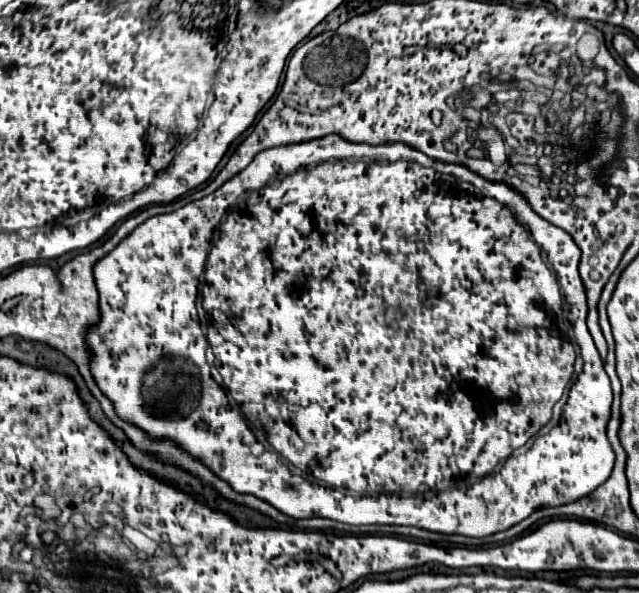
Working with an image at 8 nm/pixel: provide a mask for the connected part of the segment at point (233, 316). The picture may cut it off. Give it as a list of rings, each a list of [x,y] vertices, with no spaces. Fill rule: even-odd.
[[[326,135],[326,137],[320,137],[320,139],[304,141],[304,143],[290,145],[290,147],[272,147],[272,149],[266,149],[266,151],[258,153],[258,157],[254,157],[254,161],[252,161],[242,173],[234,175],[230,181],[226,181],[224,185],[218,187],[212,195],[208,195],[208,197],[204,197],[204,199],[200,199],[200,201],[192,201],[192,203],[188,203],[186,207],[182,207],[182,209],[178,209],[178,211],[172,211],[172,213],[166,213],[166,215],[150,217],[148,221],[144,221],[142,225],[138,225],[128,237],[124,237],[124,239],[118,243],[118,247],[116,247],[114,251],[110,251],[106,257],[102,257],[102,259],[94,265],[94,279],[96,279],[98,293],[100,293],[100,323],[94,325],[94,327],[90,329],[90,333],[88,333],[88,345],[90,345],[90,349],[92,349],[92,365],[90,365],[90,367],[92,367],[92,375],[94,375],[96,383],[98,383],[98,387],[102,389],[102,393],[108,395],[108,397],[114,401],[116,411],[118,411],[118,415],[120,415],[124,421],[130,421],[130,423],[142,427],[142,429],[148,431],[150,435],[156,435],[156,437],[172,437],[182,449],[186,449],[186,451],[190,451],[194,457],[198,457],[198,459],[200,459],[204,465],[208,465],[218,477],[222,477],[224,481],[228,481],[236,491],[240,491],[240,493],[252,493],[252,495],[256,495],[256,497],[268,501],[270,505],[274,505],[276,509],[280,509],[282,513],[286,513],[286,515],[290,515],[290,517],[294,517],[294,519],[326,517],[326,519],[334,519],[334,521],[348,523],[348,525],[372,525],[372,523],[376,523],[376,525],[412,525],[412,527],[420,527],[420,529],[428,529],[428,531],[438,531],[438,533],[458,533],[458,535],[466,535],[466,537],[488,537],[488,535],[492,535],[492,533],[504,531],[504,529],[508,529],[508,527],[512,527],[512,525],[524,521],[524,519],[530,517],[536,509],[566,505],[566,503],[578,501],[580,497],[586,497],[588,493],[592,493],[598,485],[602,485],[602,483],[610,477],[610,471],[612,471],[612,465],[614,465],[614,453],[612,453],[612,447],[610,447],[610,443],[608,443],[608,439],[606,439],[606,425],[608,425],[608,419],[610,419],[610,405],[612,405],[612,387],[610,387],[610,379],[608,379],[608,375],[606,375],[606,371],[604,371],[604,363],[602,363],[602,359],[600,359],[600,353],[598,353],[598,349],[596,349],[596,345],[594,345],[594,341],[592,341],[592,335],[588,333],[588,327],[586,327],[586,293],[584,293],[582,279],[580,279],[580,275],[578,275],[580,249],[578,249],[578,245],[574,243],[574,239],[572,239],[566,231],[562,231],[560,227],[554,227],[552,223],[548,223],[546,219],[542,219],[538,213],[534,213],[532,207],[530,207],[530,205],[528,205],[528,203],[526,203],[514,189],[510,189],[510,187],[506,187],[506,185],[502,185],[502,183],[490,183],[490,181],[482,179],[480,175],[472,173],[472,171],[470,171],[468,167],[464,167],[464,165],[452,165],[452,163],[450,163],[450,173],[436,173],[436,171],[434,171],[434,165],[418,165],[418,161],[414,161],[414,163],[412,163],[412,161],[398,161],[398,169],[394,169],[394,181],[402,181],[402,193],[398,193],[398,197],[394,197],[394,205],[390,205],[390,209],[394,209],[394,213],[398,213],[398,217],[402,217],[402,221],[406,221],[406,225],[410,225],[410,233],[406,233],[406,237],[402,237],[402,233],[394,233],[394,245],[378,245],[378,229],[370,229],[370,233],[366,233],[366,229],[362,229],[362,225],[358,225],[358,221],[338,221],[338,229],[334,229],[334,233],[322,233],[322,229],[318,229],[318,225],[322,225],[322,221],[326,221],[326,217],[322,217],[322,209],[318,209],[318,181],[322,181],[322,173],[326,173],[326,169],[330,169],[330,165],[326,165],[326,161],[346,161],[346,165],[354,165],[354,161],[362,161],[362,157],[374,157],[374,149],[370,149],[370,145],[354,145],[354,143],[350,143],[350,141],[342,139],[342,137],[338,137],[338,135]],[[218,225],[220,225],[220,239],[218,239],[218,241],[212,245],[212,249],[210,249],[210,241],[212,241],[212,235],[214,235],[214,231],[218,229]],[[540,249],[546,253],[546,259],[550,261],[550,265],[552,265],[552,269],[556,271],[556,277],[558,277],[558,281],[560,281],[560,285],[562,285],[564,299],[566,299],[566,309],[568,309],[568,321],[570,321],[570,325],[572,325],[572,329],[574,329],[574,337],[576,337],[576,341],[578,341],[580,355],[582,355],[582,359],[584,359],[584,369],[582,369],[582,373],[578,375],[576,383],[572,385],[572,389],[570,389],[570,393],[568,393],[568,401],[566,401],[566,407],[564,407],[564,419],[562,419],[562,423],[556,425],[554,429],[550,429],[548,433],[542,435],[542,449],[534,449],[536,445],[530,445],[530,449],[520,449],[530,437],[536,439],[536,437],[538,437],[536,433],[540,431],[540,427],[542,427],[544,423],[548,423],[548,419],[550,419],[550,411],[552,411],[552,409],[550,409],[550,407],[544,407],[544,401],[558,401],[558,399],[560,399],[560,395],[552,395],[552,393],[560,393],[560,389],[558,389],[558,391],[556,391],[556,389],[548,389],[550,385],[546,385],[548,369],[558,369],[558,371],[556,371],[556,377],[566,379],[568,373],[572,373],[572,369],[574,369],[574,359],[576,359],[576,351],[574,351],[572,339],[568,337],[566,321],[564,321],[564,317],[562,317],[562,295],[560,295],[560,287],[558,287],[558,283],[556,283],[556,277],[550,273],[550,269],[548,269],[546,263],[542,261],[542,257],[540,257]],[[204,267],[206,267],[206,285],[202,287],[202,297],[204,297],[204,309],[206,309],[206,317],[208,317],[208,329],[206,329],[206,335],[204,335],[204,331],[202,331],[202,327],[200,327],[198,313],[196,313],[196,299],[198,299],[198,285],[200,285],[198,279],[200,279]],[[208,343],[210,343],[210,347],[212,347],[212,351],[214,351],[214,355],[216,355],[216,359],[218,359],[218,371],[220,371],[220,375],[222,375],[222,383],[224,383],[224,387],[218,385],[218,383],[212,379],[212,373],[210,373],[212,367],[206,363],[206,347],[208,347]],[[174,355],[186,357],[186,359],[194,361],[194,365],[192,365],[192,363],[184,363],[184,365],[180,367],[180,371],[174,371],[174,373],[172,373],[172,369],[166,371],[166,383],[160,383],[160,397],[158,397],[158,403],[148,403],[148,397],[142,393],[142,381],[144,381],[144,377],[146,377],[146,369],[148,369],[148,367],[152,369],[152,365],[158,363],[162,357],[174,357]],[[292,373],[298,375],[298,381],[300,381],[300,383],[294,385],[294,389],[300,389],[298,393],[290,393],[290,379],[288,379],[288,375],[292,375]],[[224,389],[228,389],[228,395],[240,403],[240,407],[242,407],[242,411],[244,411],[246,417],[242,417],[242,411],[230,407]],[[246,419],[250,421],[254,433],[260,435],[262,439],[266,439],[274,449],[272,449],[270,445],[260,443],[260,441],[256,439],[256,435],[250,433],[250,427],[246,425]],[[292,465],[298,467],[300,471],[308,473],[310,477],[314,477],[314,481],[310,481],[306,475],[294,473],[294,471],[290,469]]]

